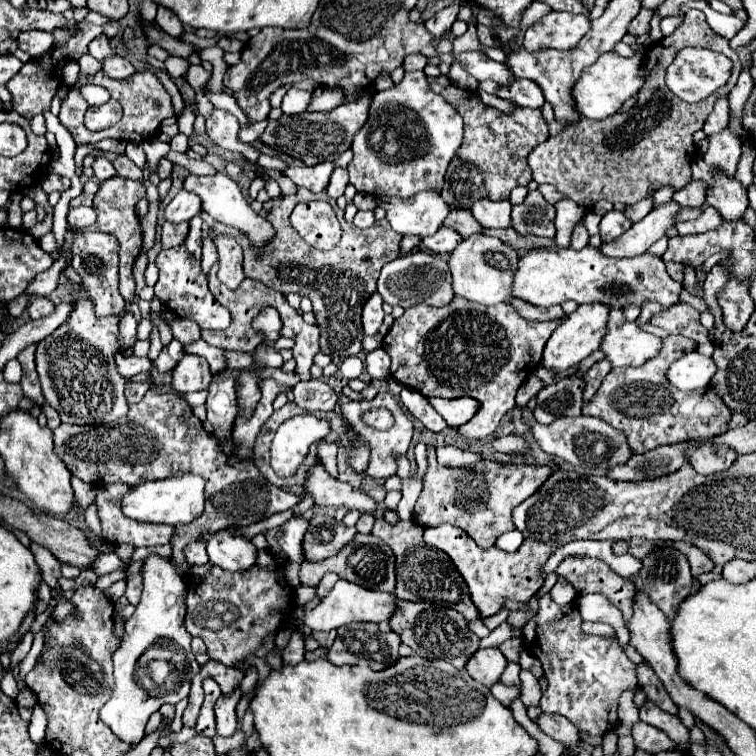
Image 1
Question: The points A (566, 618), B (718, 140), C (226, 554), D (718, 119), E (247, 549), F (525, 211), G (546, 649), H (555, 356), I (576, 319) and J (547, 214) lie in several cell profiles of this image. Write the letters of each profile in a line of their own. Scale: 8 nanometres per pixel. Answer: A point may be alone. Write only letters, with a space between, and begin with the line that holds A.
A G
B
C E
D
F J
H I

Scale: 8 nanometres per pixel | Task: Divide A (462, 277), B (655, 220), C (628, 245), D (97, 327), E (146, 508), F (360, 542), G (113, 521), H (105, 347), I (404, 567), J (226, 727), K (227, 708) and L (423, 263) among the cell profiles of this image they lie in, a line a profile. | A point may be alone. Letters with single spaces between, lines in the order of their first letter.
A
B C
D H
E
F
G
I
J K
L

